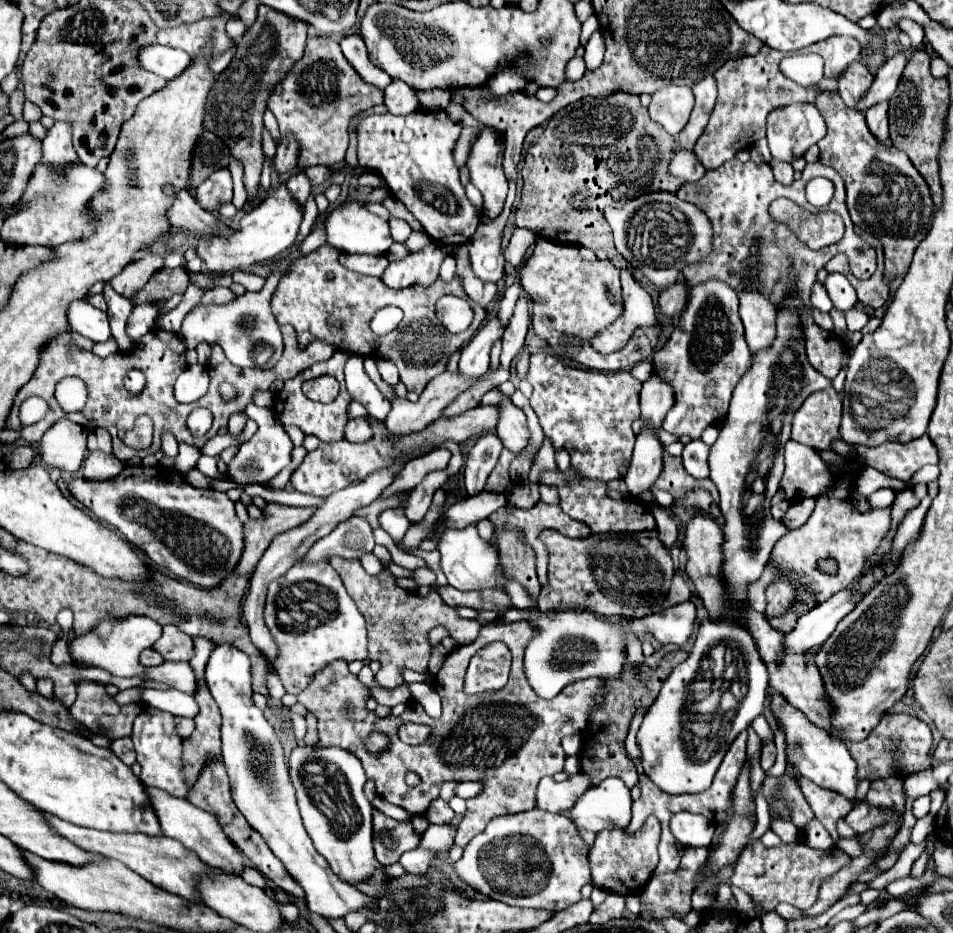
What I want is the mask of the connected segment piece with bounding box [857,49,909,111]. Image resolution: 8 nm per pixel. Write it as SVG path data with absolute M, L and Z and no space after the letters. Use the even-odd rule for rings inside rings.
M895 51L895 55L891 55L887 59L887 63L875 73L875 81L871 85L871 89L865 93L865 97L859 101L857 109L859 111L867 111L871 105L891 99L891 95L895 93L895 87L899 85L899 79L903 75L903 67L907 67L907 53Z

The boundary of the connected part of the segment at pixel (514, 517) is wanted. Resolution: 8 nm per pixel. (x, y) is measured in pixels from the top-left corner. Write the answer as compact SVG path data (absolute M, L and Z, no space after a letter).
M556 505L556 507L540 507L540 509L538 509L538 507L532 509L497 509L497 511L489 517L489 521L493 523L495 531L503 531L503 529L509 527L509 529L513 529L515 533L519 533L519 535L525 537L525 541L527 541L527 543L533 547L533 551L535 551L535 557L537 557L537 575L539 575L539 583L541 583L541 585L547 585L548 583L548 552L546 547L541 545L541 541L537 539L539 531L541 531L541 529L555 529L555 531L559 531L559 533L565 535L565 537L579 537L579 539L585 539L585 537L591 535L591 531L587 529L585 523L577 521L577 519L571 519L569 515L563 515L563 511L559 505Z

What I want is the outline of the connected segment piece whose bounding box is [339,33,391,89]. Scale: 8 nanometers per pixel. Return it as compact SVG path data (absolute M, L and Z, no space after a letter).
M357 33L341 37L339 45L343 49L343 55L355 67L355 71L363 77L363 81L367 81L367 83L371 83L371 85L375 85L379 89L385 89L391 83L391 77L385 71L379 71L379 67L375 67L369 61L367 47L365 47L363 39Z

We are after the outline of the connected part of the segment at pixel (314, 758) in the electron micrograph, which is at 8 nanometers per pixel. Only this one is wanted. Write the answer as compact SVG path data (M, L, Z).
M295 747L289 757L289 775L297 791L299 811L315 849L327 859L331 871L353 887L371 879L373 871L381 869L387 875L400 877L406 871L399 865L383 867L373 853L371 841L371 803L363 795L363 785L367 781L363 765L355 755L339 747Z

